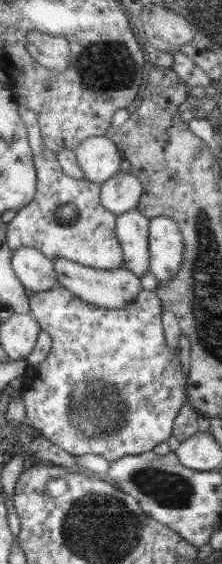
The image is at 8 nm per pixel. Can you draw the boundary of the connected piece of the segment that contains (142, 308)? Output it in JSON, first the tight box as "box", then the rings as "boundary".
{"box":[21,285,184,464],"boundary":[[[57,285],[50,291],[35,292],[35,294],[30,296],[29,308],[31,316],[36,318],[36,321],[39,321],[40,328],[52,338],[52,348],[46,360],[34,366],[28,364],[22,377],[23,390],[21,391],[21,397],[27,405],[28,423],[33,429],[38,429],[42,437],[46,437],[48,441],[58,445],[64,451],[68,451],[72,456],[84,454],[100,455],[110,464],[120,459],[120,457],[153,451],[159,443],[167,442],[173,430],[173,421],[182,410],[184,397],[181,395],[182,375],[180,373],[180,365],[176,363],[176,359],[172,359],[172,353],[170,353],[170,349],[166,345],[161,322],[161,301],[156,291],[142,290],[131,302],[126,304],[126,307],[122,309],[106,309],[82,301],[80,297],[76,297],[65,287]]]}

